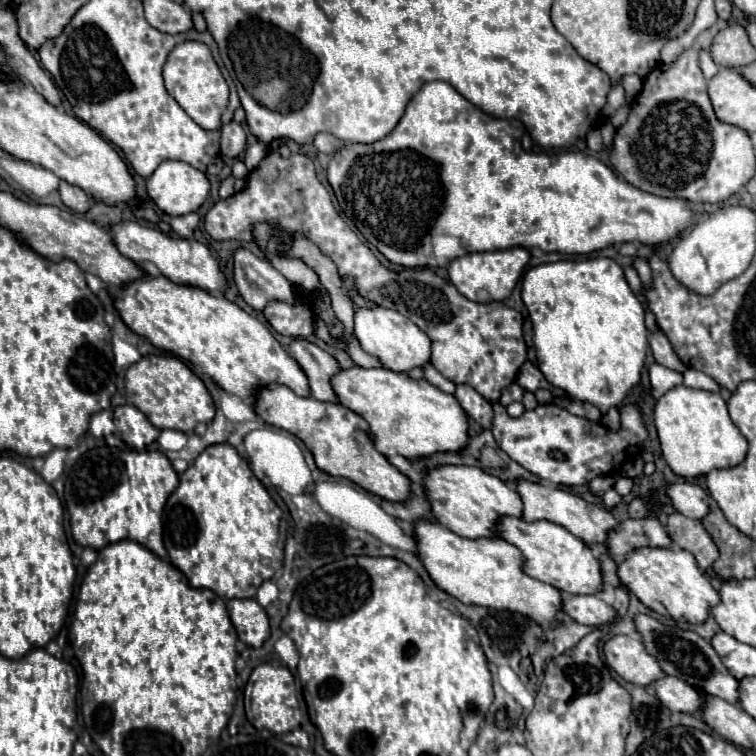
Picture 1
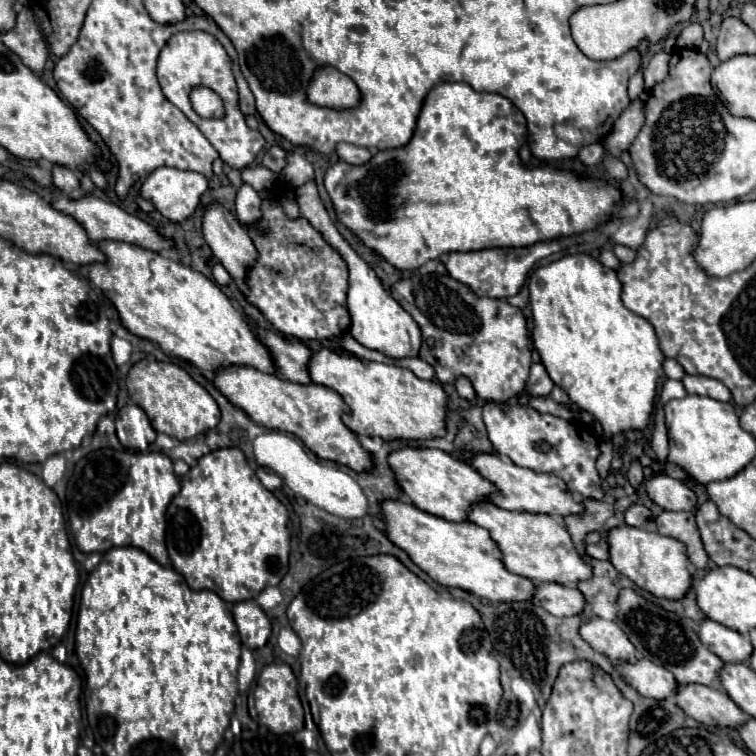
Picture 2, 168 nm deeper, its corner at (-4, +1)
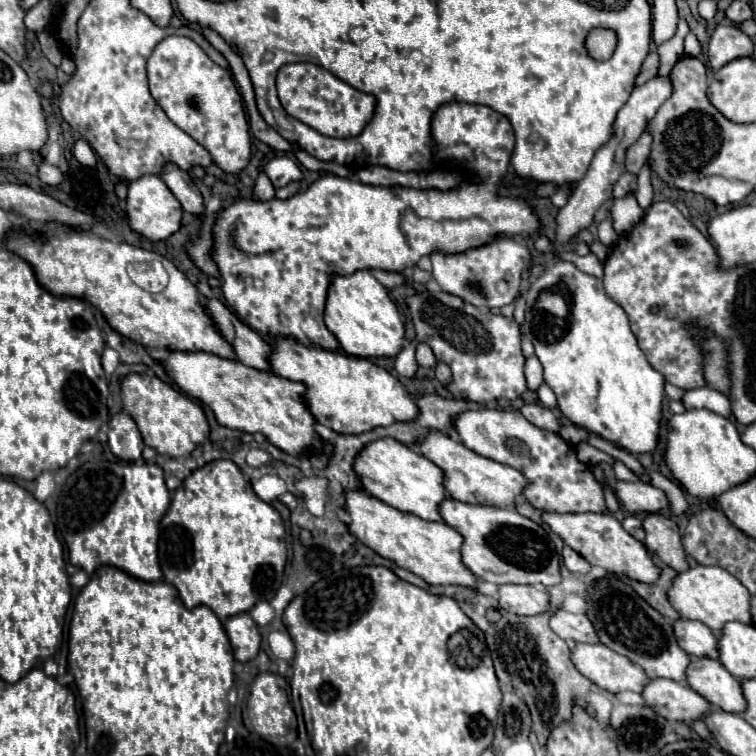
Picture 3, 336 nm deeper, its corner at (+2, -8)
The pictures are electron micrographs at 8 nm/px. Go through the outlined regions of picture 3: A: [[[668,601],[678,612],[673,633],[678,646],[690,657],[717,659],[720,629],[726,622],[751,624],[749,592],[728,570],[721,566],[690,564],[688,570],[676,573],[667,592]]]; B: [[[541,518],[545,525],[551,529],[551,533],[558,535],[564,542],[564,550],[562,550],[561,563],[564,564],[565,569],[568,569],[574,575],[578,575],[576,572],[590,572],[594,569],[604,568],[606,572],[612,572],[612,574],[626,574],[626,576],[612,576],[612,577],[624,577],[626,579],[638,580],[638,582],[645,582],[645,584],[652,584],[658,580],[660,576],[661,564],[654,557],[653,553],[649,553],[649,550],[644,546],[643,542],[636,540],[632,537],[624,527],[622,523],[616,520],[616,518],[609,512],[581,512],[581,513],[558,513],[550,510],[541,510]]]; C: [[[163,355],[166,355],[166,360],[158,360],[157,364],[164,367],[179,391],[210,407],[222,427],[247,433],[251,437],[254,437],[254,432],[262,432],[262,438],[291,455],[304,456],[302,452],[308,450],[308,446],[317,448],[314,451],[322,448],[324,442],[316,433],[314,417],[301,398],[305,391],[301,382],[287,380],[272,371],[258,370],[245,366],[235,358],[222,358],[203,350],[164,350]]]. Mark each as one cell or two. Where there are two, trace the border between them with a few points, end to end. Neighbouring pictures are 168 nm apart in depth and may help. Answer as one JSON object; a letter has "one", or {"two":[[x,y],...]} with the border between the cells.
{"A":{"two":[[679,617],[701,621],[717,636]]},"B":{"two":[[565,545],[571,547],[594,568]]},"C":"one"}

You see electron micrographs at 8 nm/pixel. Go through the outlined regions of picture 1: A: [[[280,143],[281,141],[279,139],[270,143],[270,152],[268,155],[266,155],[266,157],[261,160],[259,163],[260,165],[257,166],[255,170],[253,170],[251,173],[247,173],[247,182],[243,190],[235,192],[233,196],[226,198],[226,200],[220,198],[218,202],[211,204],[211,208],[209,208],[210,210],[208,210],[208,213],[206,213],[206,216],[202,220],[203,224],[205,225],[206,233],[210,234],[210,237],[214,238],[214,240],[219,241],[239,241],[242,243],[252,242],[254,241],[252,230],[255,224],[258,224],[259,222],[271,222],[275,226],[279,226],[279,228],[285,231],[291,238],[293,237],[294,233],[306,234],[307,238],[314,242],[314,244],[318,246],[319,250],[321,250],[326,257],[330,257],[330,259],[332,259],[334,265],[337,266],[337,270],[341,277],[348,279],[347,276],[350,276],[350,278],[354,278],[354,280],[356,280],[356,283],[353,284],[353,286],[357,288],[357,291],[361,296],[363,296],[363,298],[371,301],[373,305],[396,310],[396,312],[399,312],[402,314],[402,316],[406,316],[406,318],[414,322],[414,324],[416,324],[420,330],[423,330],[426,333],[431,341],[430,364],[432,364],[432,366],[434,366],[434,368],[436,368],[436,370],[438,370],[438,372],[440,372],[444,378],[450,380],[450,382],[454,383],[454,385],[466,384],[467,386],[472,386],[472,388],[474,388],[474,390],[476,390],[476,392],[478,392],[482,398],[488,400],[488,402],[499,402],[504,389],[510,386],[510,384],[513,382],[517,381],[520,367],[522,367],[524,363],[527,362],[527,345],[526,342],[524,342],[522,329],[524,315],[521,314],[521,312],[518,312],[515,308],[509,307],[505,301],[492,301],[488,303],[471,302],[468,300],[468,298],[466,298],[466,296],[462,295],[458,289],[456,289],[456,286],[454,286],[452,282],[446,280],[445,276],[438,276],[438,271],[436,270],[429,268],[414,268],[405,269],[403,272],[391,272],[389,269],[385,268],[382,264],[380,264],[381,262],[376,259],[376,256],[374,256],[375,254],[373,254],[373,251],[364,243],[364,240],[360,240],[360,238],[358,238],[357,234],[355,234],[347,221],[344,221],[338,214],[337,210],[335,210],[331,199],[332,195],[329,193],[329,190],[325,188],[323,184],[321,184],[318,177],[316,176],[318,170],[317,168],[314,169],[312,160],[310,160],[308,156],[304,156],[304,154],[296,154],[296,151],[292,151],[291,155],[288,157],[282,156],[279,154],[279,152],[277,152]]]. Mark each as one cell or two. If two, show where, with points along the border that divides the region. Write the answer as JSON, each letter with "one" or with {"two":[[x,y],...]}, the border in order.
{"A":"one"}

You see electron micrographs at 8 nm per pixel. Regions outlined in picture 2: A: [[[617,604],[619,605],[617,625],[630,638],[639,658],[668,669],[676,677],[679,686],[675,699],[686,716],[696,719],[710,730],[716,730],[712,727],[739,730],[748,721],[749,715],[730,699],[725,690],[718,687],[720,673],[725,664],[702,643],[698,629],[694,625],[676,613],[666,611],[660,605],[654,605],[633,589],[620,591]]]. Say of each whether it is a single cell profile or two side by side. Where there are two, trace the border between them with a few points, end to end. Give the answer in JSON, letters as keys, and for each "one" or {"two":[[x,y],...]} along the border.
{"A":{"two":[[679,684],[697,682],[709,686],[717,686]]}}

